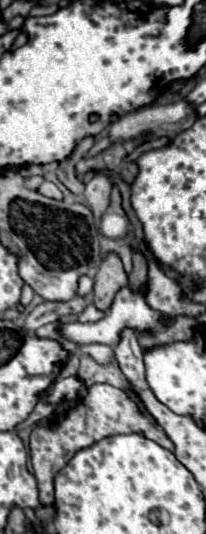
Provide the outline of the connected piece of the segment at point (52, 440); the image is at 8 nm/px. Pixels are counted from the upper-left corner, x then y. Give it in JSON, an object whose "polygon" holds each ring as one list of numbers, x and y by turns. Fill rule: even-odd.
{"polygon":[[98,383,88,388,88,394,79,399,79,403,69,409,65,415,57,417,51,425,37,425,31,431,29,453,33,473,39,485,39,501,41,505,53,505,53,477,67,465,67,461,81,449,91,447,93,443,101,441,103,437,119,435,119,433,139,433,165,449,173,451,173,443,167,439,163,429,159,429,151,415,145,413,135,399,131,399,125,391,106,383]]}

